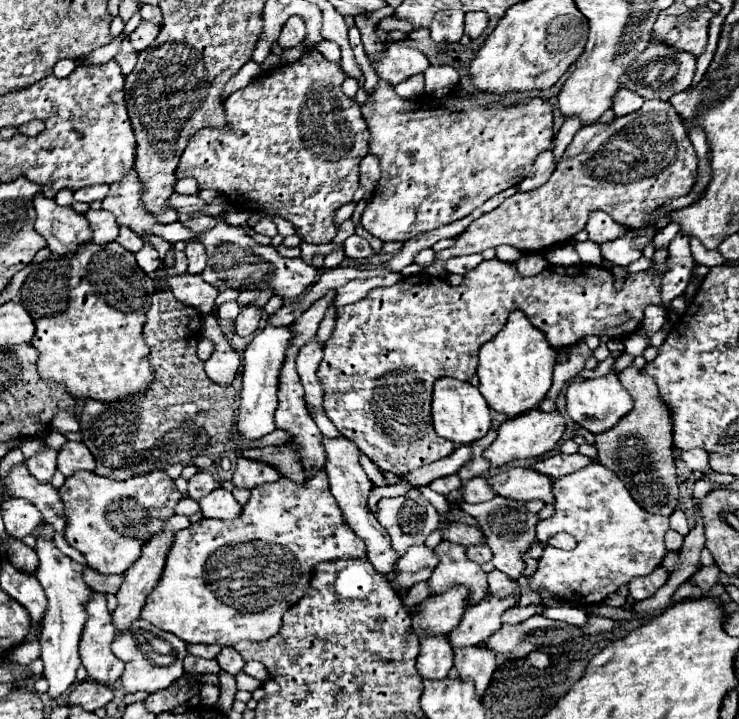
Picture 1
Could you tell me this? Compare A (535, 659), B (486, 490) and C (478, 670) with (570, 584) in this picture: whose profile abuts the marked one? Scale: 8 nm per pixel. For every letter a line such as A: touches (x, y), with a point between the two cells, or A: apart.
A: apart
B: apart
C: apart

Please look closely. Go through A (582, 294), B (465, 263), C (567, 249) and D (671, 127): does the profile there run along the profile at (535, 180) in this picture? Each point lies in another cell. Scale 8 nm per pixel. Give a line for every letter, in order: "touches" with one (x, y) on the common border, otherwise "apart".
A: apart
B: apart
C: apart
D: touches (541, 184)

